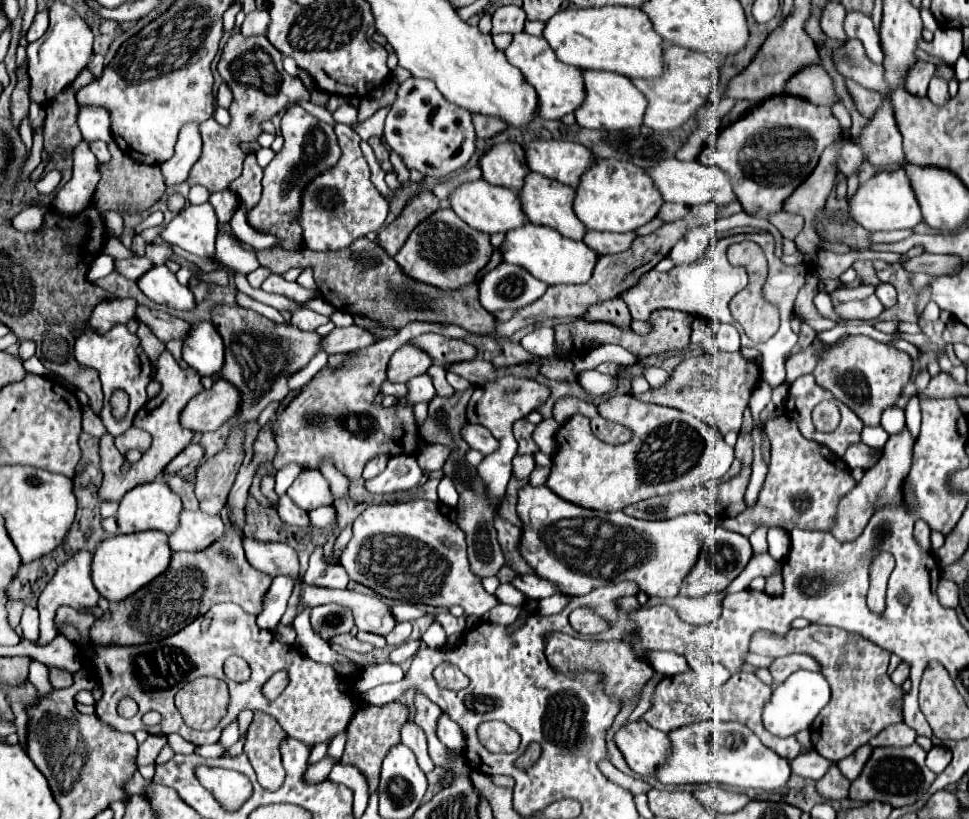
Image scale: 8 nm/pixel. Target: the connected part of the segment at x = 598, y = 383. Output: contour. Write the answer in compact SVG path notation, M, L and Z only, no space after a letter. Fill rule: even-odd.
M589 370L585 374L581 374L579 378L579 384L583 384L583 388L593 394L593 396L601 396L601 394L607 394L609 390L615 388L615 378L613 376L605 376L597 370Z

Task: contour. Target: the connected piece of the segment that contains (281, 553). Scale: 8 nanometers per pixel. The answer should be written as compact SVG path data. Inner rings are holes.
M245 538L243 548L249 564L259 572L269 574L271 578L281 574L293 578L299 576L297 552L285 542L259 542L253 538Z

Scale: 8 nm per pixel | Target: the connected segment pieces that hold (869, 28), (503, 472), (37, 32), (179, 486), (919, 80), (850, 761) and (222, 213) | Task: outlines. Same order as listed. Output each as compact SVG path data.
M857 11L847 12L843 28L845 28L845 34L847 34L849 40L857 38L857 40L863 42L863 46L867 50L867 56L871 60L883 62L883 50L881 50L879 34L873 28L873 22L871 22L871 18L867 14L861 14L861 12Z
M497 448L493 454L485 456L479 462L477 472L489 484L489 498L497 502L497 498L505 492L511 480L511 464L499 464L499 448Z
M37 12L37 16L35 16L35 20L33 20L33 24L31 24L25 40L29 44L35 42L35 40L39 40L47 32L47 24L49 24L49 14L47 12Z
M163 474L163 478L169 484L169 488L183 500L183 508L197 510L197 498L191 484L187 484L179 474Z
M919 54L917 62L905 74L903 88L913 96L927 96L927 86L933 72L935 72L935 66L927 60L925 54Z
M865 744L865 746L857 748L857 750L853 752L853 756L847 756L847 758L839 760L837 766L839 766L841 774L843 774L847 780L857 778L857 776L861 774L861 768L865 766L865 760L869 760L869 752L871 752L871 746Z
M223 190L223 192L217 192L217 194L211 194L209 196L209 204L213 206L213 210L215 210L215 214L217 214L217 220L221 222L221 224L225 224L225 222L229 222L231 220L231 216L235 214L235 210L237 210L237 206L239 206L239 196L237 196L237 192L229 192L229 190Z

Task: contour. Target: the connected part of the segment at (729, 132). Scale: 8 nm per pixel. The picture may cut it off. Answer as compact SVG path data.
M779 94L761 102L759 106L753 106L743 118L735 120L721 132L715 144L715 166L729 176L733 192L737 194L743 208L749 214L767 220L771 214L781 212L781 204L809 176L809 172L817 166L821 152L833 144L839 134L841 126L831 114L829 106L815 106L797 96Z

